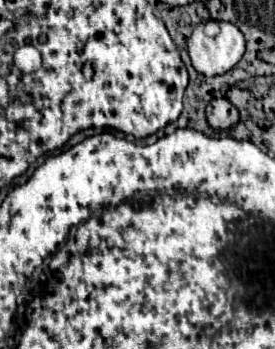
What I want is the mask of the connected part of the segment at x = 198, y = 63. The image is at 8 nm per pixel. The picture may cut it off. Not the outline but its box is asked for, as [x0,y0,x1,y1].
[188,19,246,77]

